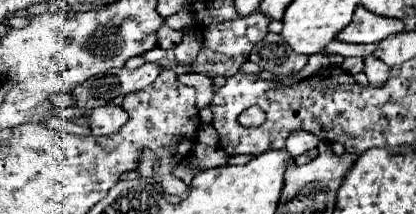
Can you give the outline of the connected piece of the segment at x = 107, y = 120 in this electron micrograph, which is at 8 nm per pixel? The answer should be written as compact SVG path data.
M104 105L94 109L88 115L88 125L92 135L112 135L120 131L120 127L128 121L128 115L118 105Z

